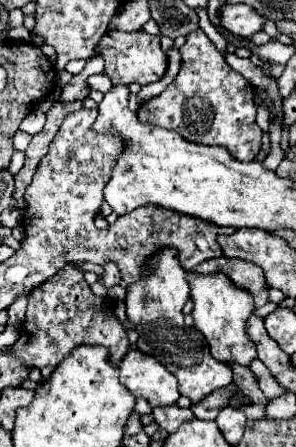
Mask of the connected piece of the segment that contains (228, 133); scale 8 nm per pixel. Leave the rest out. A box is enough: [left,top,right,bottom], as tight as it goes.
[139,29,261,161]

